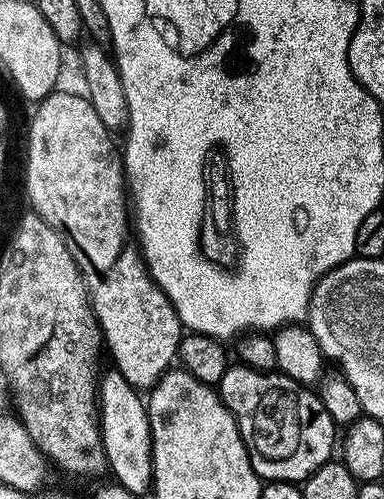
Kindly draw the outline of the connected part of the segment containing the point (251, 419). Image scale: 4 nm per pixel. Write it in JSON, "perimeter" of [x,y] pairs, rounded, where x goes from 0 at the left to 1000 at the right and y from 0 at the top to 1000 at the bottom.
{"perimeter":[[[630,725],[604,727],[586,741],[576,766],[565,774],[570,794],[586,814],[612,834],[628,878],[643,890],[643,908],[654,920],[659,942],[677,964],[755,962],[786,966],[802,962],[839,930],[865,920],[878,898],[878,852],[867,838],[857,838],[857,822],[836,806],[828,784],[802,772],[776,770],[763,758],[740,754],[724,741],[672,745],[667,737],[648,737]]]}

